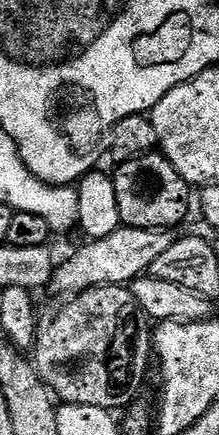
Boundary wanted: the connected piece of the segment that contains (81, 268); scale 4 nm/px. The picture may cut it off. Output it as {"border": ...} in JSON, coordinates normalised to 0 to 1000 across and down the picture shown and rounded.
{"border":[[[575,524],[489,538],[489,547],[406,552],[320,598],[256,609],[233,662],[292,676],[388,671],[402,662],[466,662],[479,653],[603,655],[635,634],[667,632],[694,618],[708,593],[749,584],[790,563],[799,543],[785,531],[744,524]]]}

